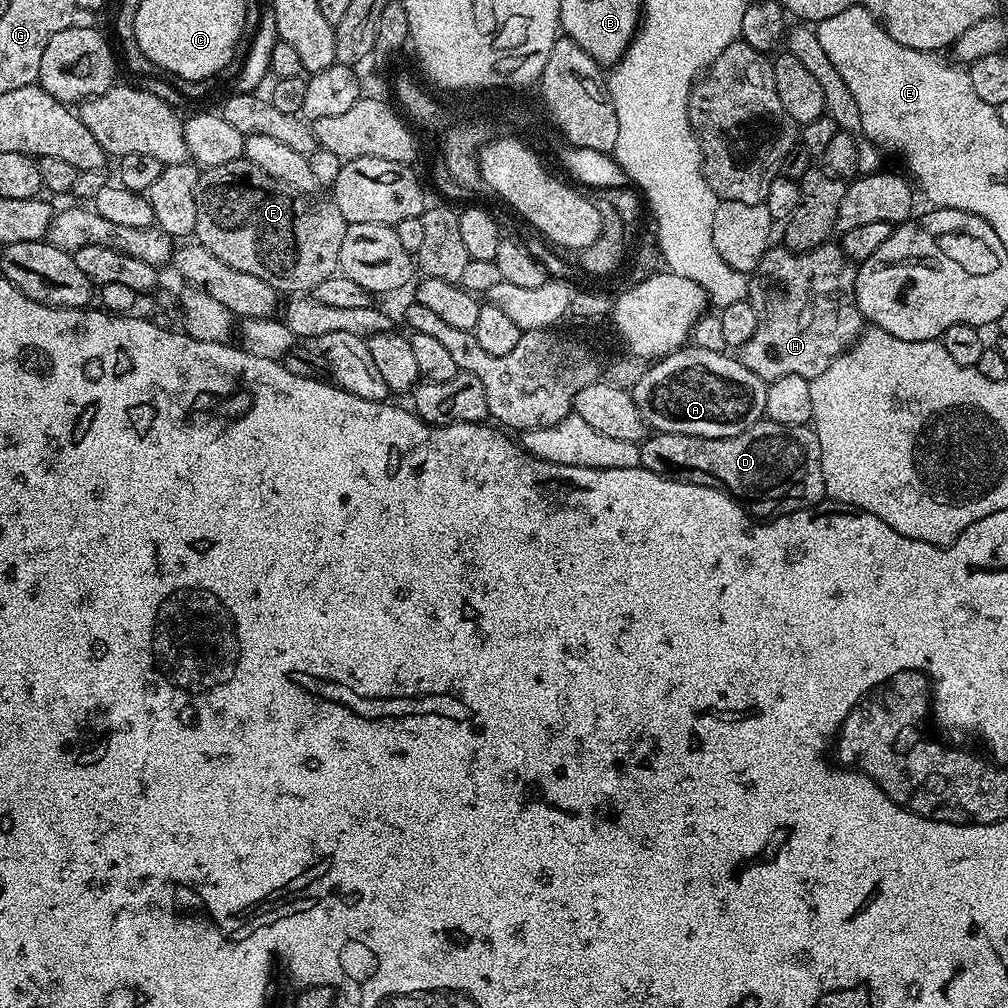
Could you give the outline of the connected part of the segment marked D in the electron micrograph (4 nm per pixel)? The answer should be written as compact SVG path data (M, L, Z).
M765 418L742 430L742 434L734 434L730 438L698 438L690 434L656 432L640 444L640 467L659 476L676 477L687 480L689 484L717 488L719 492L725 492L727 496L732 497L749 516L764 522L803 508L815 508L826 496L822 450L815 428L808 424L782 426Z

